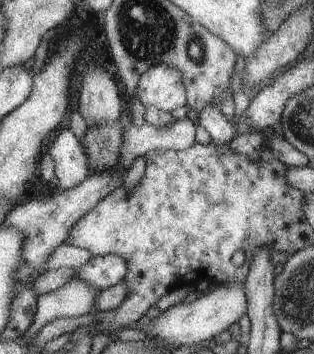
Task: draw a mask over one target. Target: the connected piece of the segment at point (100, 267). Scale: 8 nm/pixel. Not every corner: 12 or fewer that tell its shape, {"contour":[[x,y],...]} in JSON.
{"contour":[[121,255],[93,256],[74,277],[101,291],[124,280]]}

